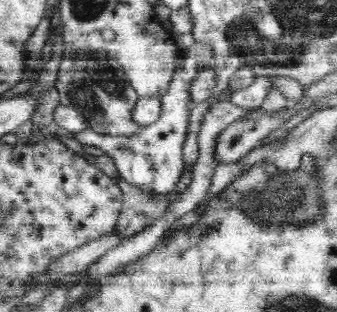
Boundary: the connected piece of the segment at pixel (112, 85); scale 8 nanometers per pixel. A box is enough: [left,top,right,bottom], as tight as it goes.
[54,18,140,136]

